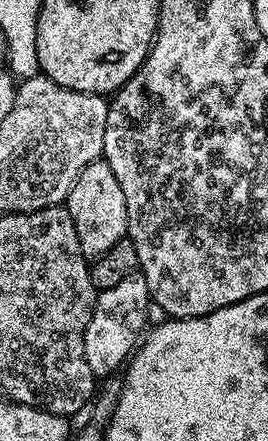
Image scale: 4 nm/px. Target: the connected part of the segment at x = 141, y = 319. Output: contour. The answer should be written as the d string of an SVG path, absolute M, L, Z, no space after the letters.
M141 277L124 279L119 281L119 285L111 285L111 289L97 292L91 321L87 321L87 329L83 333L83 357L87 357L87 366L91 368L94 377L116 376L113 374L117 370L118 374L128 364L146 330L149 307L151 308L149 287Z

